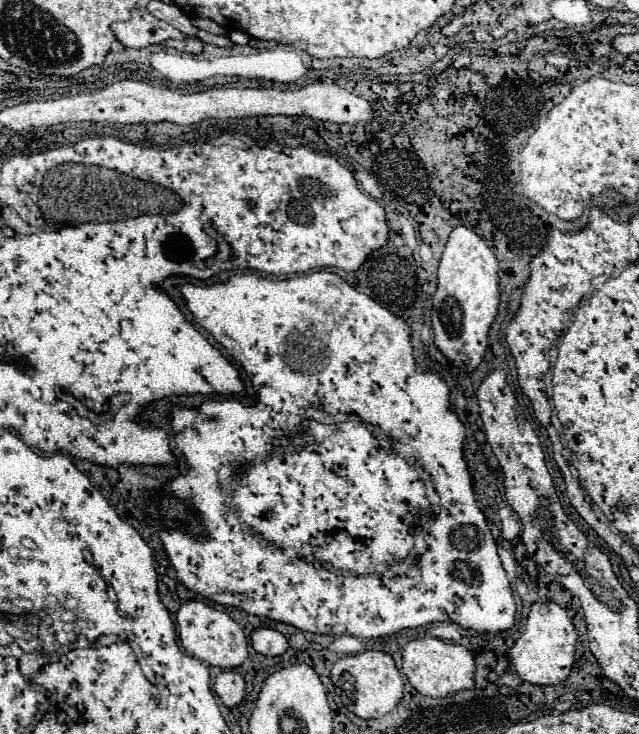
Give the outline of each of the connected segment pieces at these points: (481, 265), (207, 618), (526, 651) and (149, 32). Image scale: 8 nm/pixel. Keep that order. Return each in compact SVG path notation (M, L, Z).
M456 226L438 264L438 288L432 296L434 342L456 366L476 370L488 346L488 330L498 314L498 260L490 246L470 228Z
M190 600L182 604L182 608L178 610L176 622L178 622L178 632L182 634L180 642L190 656L208 662L212 666L218 666L222 670L236 668L248 658L248 638L226 612L218 612L216 608L210 608L200 600Z
M554 602L532 604L526 620L526 630L514 642L510 650L510 660L522 680L538 686L552 686L568 678L574 664L574 650L576 650L576 628L568 618L568 614Z
M136 8L128 22L112 24L112 32L116 34L116 40L126 48L146 48L152 44L162 44L168 38L186 38L174 26L154 18L146 8Z

